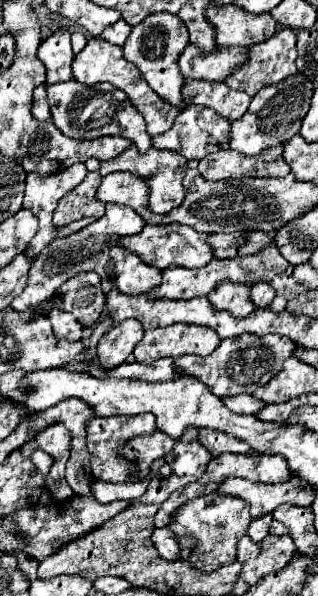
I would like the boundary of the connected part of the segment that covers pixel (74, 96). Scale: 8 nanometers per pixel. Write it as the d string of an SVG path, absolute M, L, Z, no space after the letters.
M72 79L58 85L48 85L46 89L48 89L52 121L66 137L96 139L104 135L118 135L130 139L142 153L150 149L150 135L146 133L144 117L128 101L124 101L124 105L120 107L120 89L116 89L114 85L110 83L82 85Z

